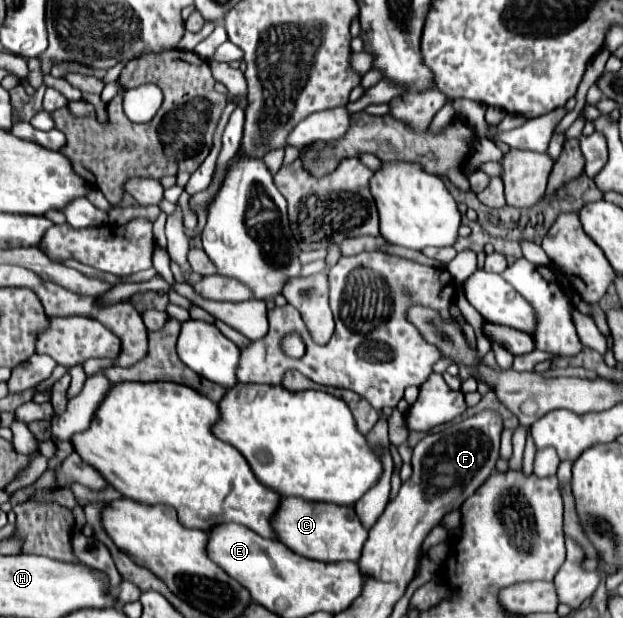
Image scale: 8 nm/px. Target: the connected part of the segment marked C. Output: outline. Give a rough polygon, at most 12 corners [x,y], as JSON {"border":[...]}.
{"border":[[283,498],[277,540],[321,562],[357,562],[367,538],[351,506]]}

